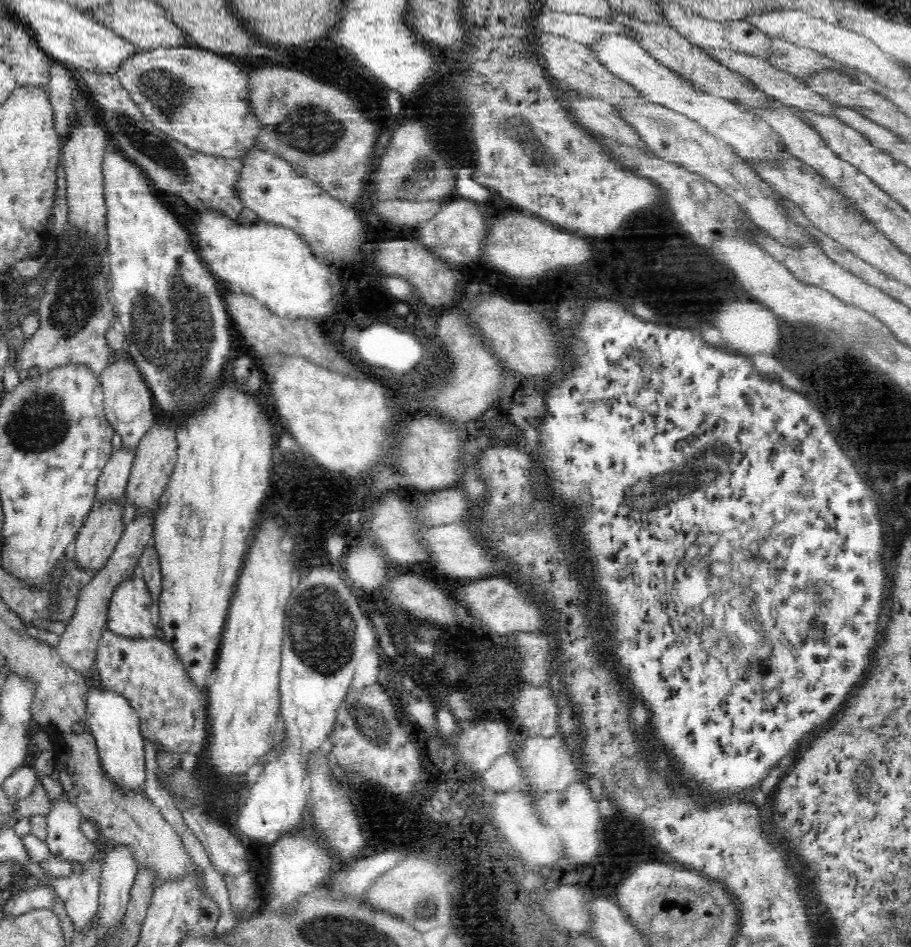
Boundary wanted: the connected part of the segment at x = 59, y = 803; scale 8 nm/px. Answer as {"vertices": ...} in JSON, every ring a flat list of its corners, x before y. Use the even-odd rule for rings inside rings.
{"vertices":[[34,769,36,779,41,782,44,787,46,799,50,801,50,811,45,814,47,822,47,835,45,842,49,847,52,854,62,857,74,866,82,866,84,861,91,859,91,856,95,853,95,846,88,840,88,837,82,831,82,821,85,819,81,812,78,803,74,803,70,796,66,794,66,789,59,779,52,779,52,776,37,776,37,770]]}

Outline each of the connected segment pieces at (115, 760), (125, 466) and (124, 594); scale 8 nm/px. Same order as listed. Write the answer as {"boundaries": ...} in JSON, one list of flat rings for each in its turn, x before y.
{"boundaries":[[[89,686,85,694,85,707,87,723,96,745,98,755,102,759,102,765,108,773,108,777,116,785,122,785,124,789,140,787,144,789,145,766,144,766,144,735,140,726,140,717,130,701,116,691,105,686]],[[121,445,112,451,97,480,96,500,94,500,92,509,97,509,108,499,117,501,123,498,130,474,132,474,132,464,136,460,136,452,136,447,126,447,126,445]],[[130,576,114,592,106,628,135,640,160,637,157,619,152,614,155,609,144,578]]]}

